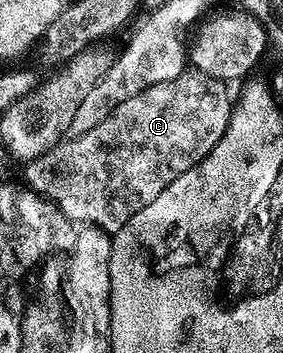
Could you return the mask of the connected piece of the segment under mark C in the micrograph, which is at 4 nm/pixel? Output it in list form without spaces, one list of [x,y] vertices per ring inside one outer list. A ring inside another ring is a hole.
[[[197,70],[181,72],[168,82],[156,82],[148,90],[120,102],[104,122],[96,122],[92,130],[63,139],[52,150],[25,165],[25,187],[55,204],[75,226],[98,228],[113,234],[120,231],[144,206],[156,202],[180,174],[192,170],[220,142],[230,121],[232,96],[225,83]]]

